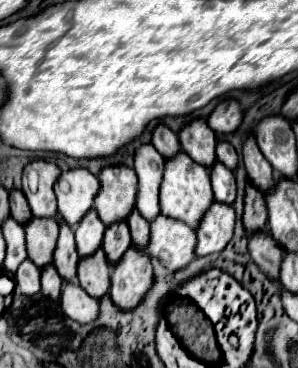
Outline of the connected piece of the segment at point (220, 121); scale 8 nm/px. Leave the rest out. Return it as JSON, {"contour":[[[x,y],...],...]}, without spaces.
{"contour":[[[224,101],[210,115],[208,127],[218,135],[230,135],[230,133],[238,131],[238,127],[242,123],[242,117],[244,115],[242,115],[242,109],[240,109],[238,101]]]}

